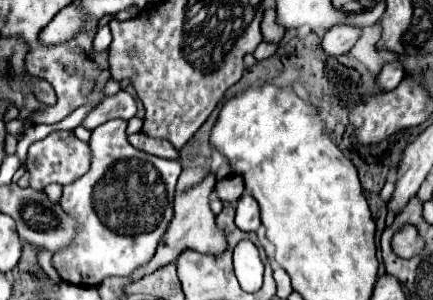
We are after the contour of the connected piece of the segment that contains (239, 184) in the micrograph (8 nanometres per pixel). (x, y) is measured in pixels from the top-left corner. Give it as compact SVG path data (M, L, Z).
M235 174L235 176L229 176L225 180L219 180L215 190L219 192L219 198L223 202L237 202L245 190L245 182L239 174Z

